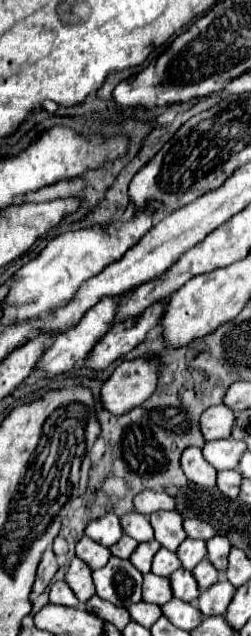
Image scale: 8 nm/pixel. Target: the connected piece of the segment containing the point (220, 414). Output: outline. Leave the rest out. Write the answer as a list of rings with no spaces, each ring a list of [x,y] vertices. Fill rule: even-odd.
[[[223,404],[207,408],[201,416],[201,430],[207,442],[231,436],[233,424],[235,424],[235,412]]]

